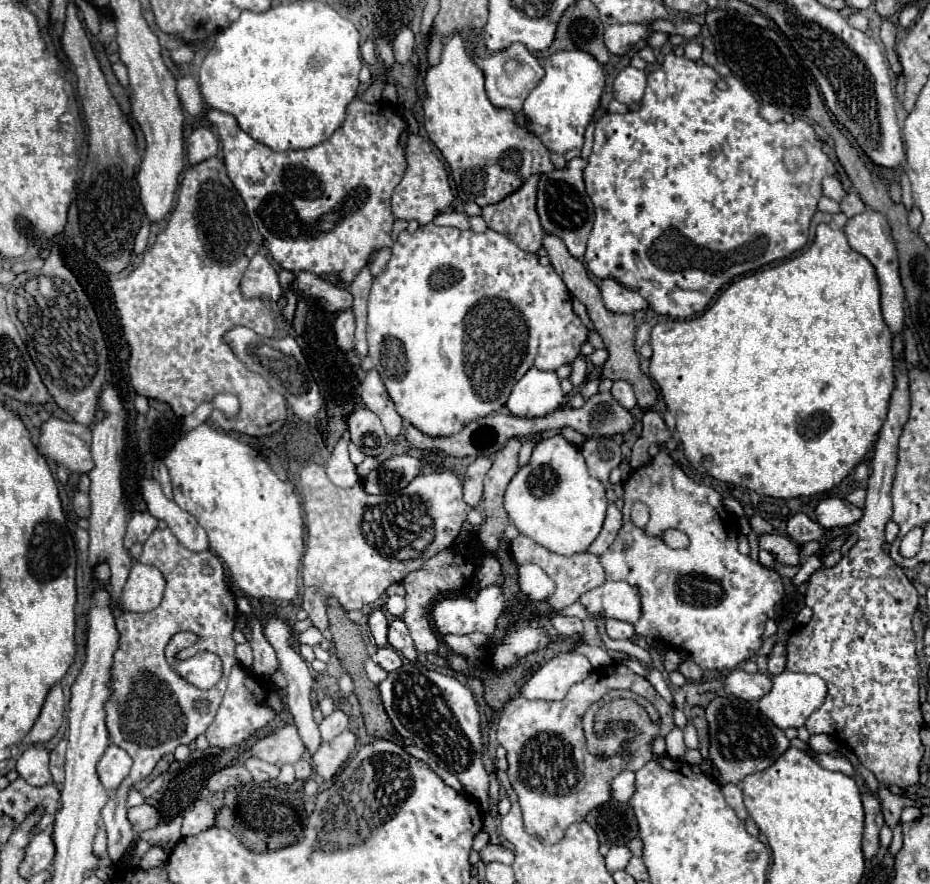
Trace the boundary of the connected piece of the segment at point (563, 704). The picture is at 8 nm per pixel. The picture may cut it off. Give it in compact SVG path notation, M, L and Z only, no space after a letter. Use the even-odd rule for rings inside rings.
M610 665L590 673L590 677L574 685L562 701L530 701L522 695L514 697L510 703L506 703L498 721L498 743L506 749L508 779L518 795L526 831L546 845L560 841L568 825L574 821L584 821L584 815L590 813L590 809L610 799L610 781L620 771L638 771L646 761L650 761L652 739L658 735L666 737L672 727L672 707L656 693L646 677L632 673L624 665ZM612 689L630 689L632 693L648 699L660 713L660 721L652 723L648 713L632 699L612 701L596 713L594 729L598 735L606 733L618 723L636 727L638 733L624 745L624 749L630 753L630 761L620 755L596 757L586 749L582 715L594 701L602 699Z

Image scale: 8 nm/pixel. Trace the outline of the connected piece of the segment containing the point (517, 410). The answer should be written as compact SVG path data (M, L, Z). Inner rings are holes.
M530 369L514 387L506 407L518 417L542 417L558 409L564 401L560 379L554 371Z

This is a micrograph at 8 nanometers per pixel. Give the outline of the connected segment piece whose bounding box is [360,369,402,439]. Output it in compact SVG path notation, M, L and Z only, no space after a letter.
M370 369L366 373L366 379L362 381L360 391L362 391L360 397L362 397L364 405L380 417L386 433L396 439L402 431L402 417L398 415L398 411L396 411L396 407L394 407L376 369Z

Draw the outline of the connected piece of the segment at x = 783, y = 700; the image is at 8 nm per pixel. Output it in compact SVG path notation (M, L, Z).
M784 671L776 677L772 677L774 687L770 693L766 693L760 701L758 707L760 711L770 717L780 729L788 729L788 727L802 727L806 723L806 719L824 703L826 697L826 683L822 677L818 675L808 675L808 673L792 673L792 671Z

